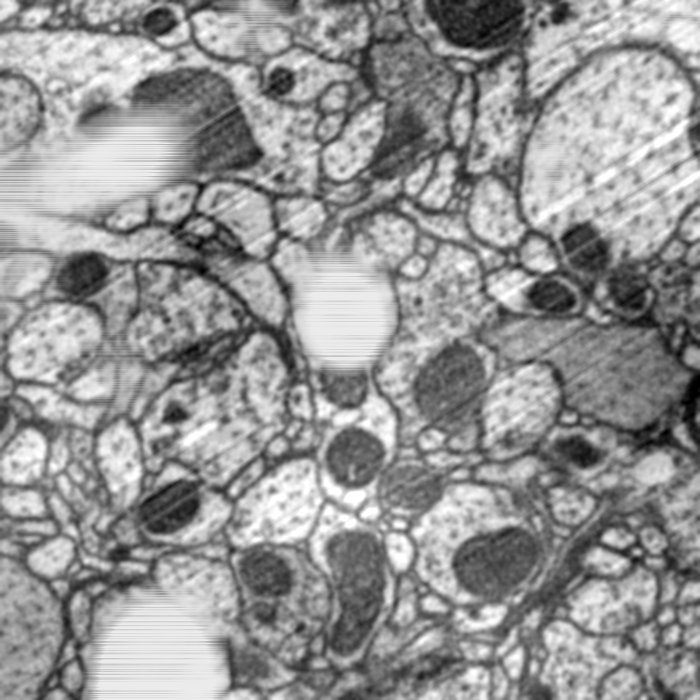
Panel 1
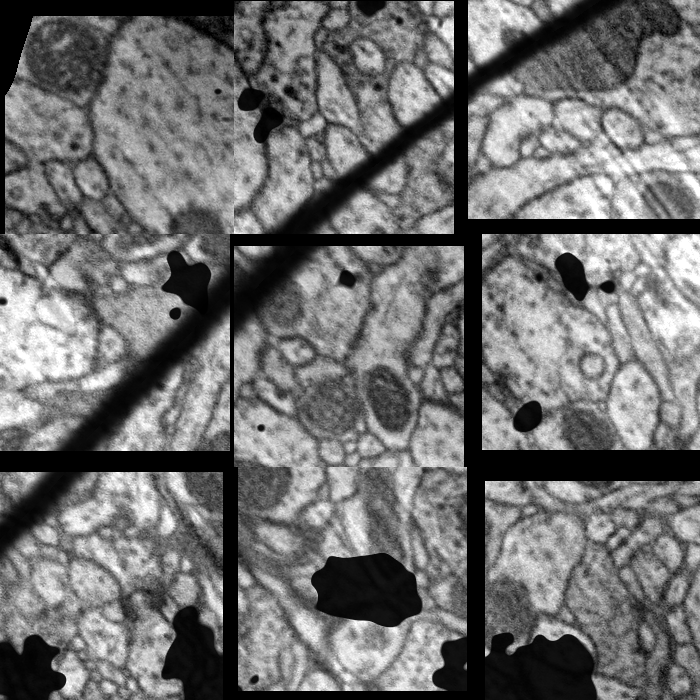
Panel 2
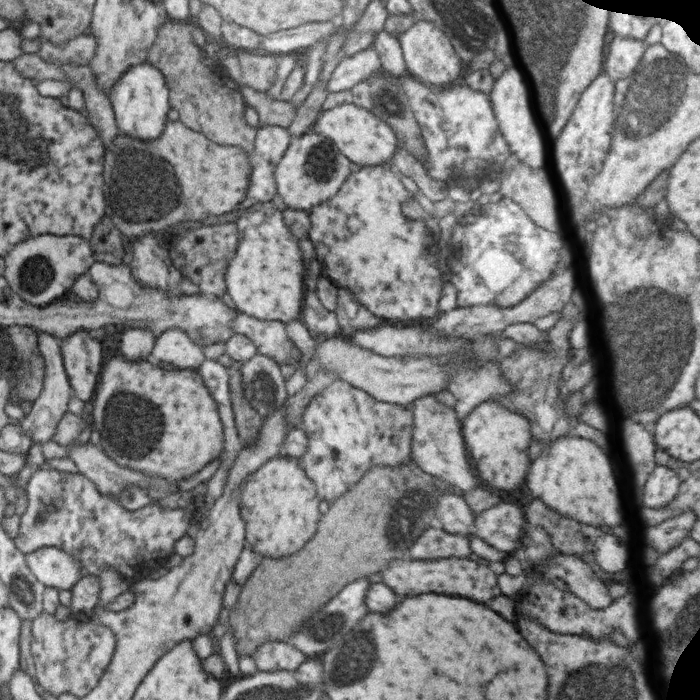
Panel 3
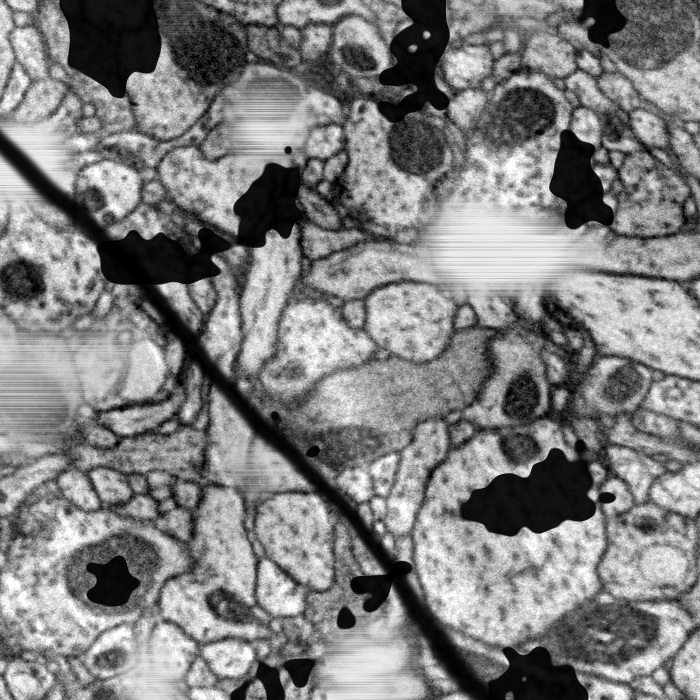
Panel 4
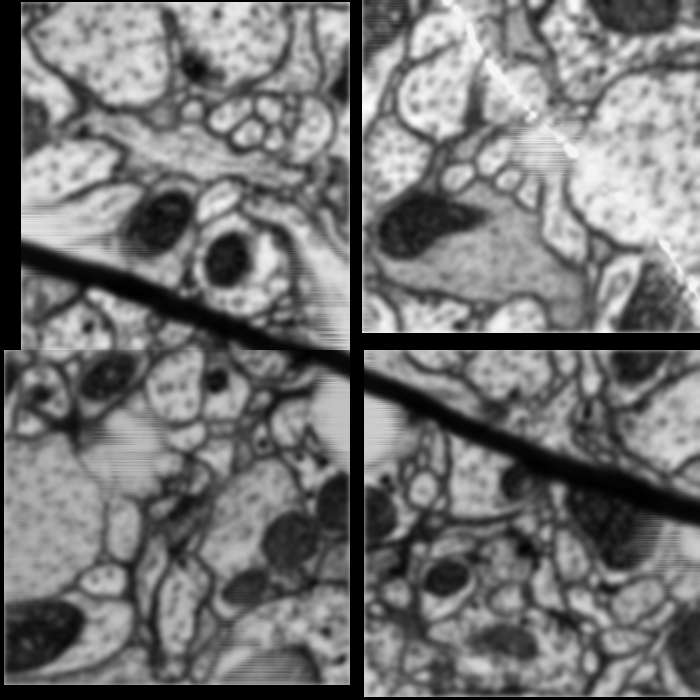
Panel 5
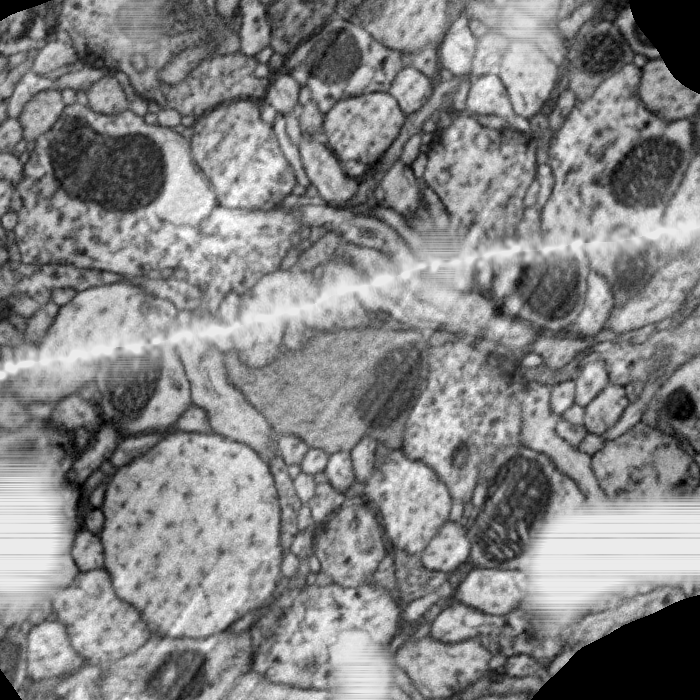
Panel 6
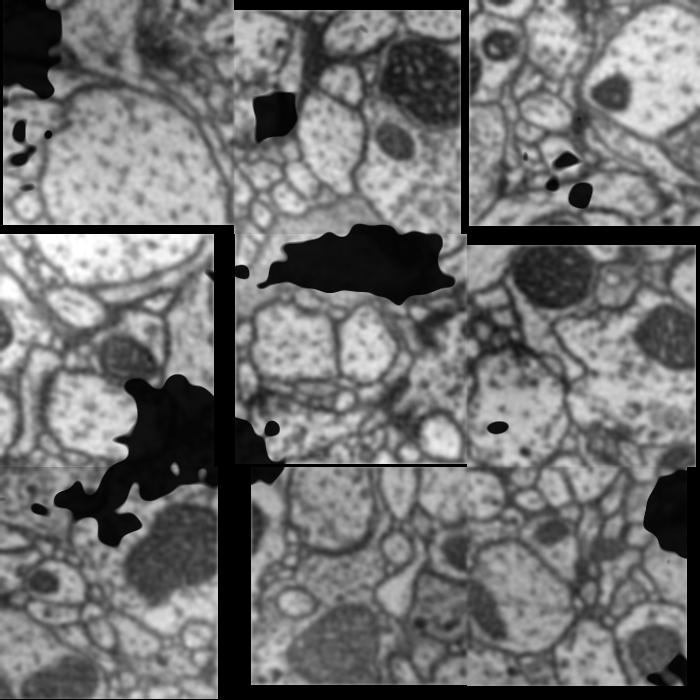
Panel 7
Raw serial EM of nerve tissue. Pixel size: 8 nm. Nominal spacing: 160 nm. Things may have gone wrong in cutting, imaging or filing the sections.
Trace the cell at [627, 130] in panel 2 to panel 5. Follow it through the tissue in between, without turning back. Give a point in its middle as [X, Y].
[224, 119]

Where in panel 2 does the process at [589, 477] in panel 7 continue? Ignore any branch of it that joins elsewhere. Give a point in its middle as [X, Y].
[632, 402]

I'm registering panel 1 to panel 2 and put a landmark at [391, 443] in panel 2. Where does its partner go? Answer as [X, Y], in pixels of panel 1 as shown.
[344, 505]

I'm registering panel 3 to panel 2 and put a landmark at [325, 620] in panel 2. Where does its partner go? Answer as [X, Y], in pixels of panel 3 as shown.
[37, 305]

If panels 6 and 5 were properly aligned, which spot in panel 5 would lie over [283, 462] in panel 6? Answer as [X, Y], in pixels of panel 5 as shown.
[543, 188]

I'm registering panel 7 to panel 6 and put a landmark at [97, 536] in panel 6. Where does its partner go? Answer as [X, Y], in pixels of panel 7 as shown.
[41, 217]

